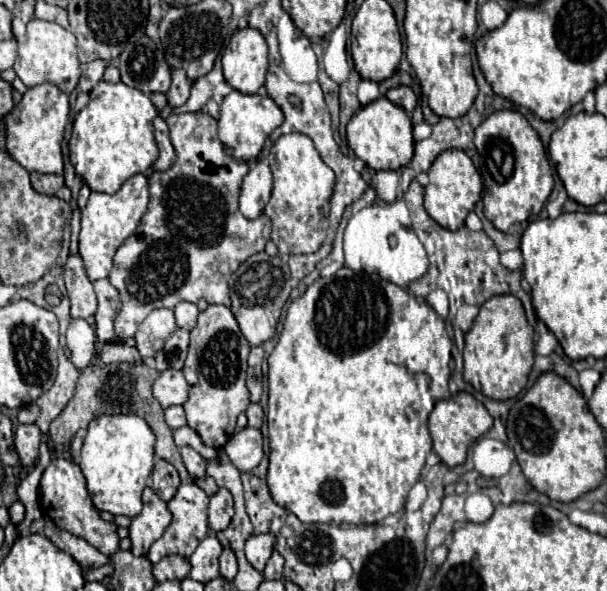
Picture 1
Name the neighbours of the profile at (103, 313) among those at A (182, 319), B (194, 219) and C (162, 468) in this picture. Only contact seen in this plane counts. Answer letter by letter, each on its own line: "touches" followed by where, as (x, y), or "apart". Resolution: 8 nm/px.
A: apart
B: touches (117, 309)
C: apart

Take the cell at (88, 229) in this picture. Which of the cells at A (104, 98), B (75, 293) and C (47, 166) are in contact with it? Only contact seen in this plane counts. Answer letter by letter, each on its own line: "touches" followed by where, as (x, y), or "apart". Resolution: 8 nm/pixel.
A: touches (120, 186)
B: touches (84, 268)
C: apart

